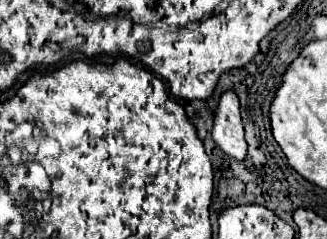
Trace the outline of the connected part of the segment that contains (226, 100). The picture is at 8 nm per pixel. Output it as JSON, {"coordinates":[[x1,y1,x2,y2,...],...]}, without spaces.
{"coordinates":[[233,90,223,92,223,96,219,100,219,108,215,112,213,140,225,154,233,156,235,160,247,158,247,142,245,142,245,134,243,134,239,98]]}

